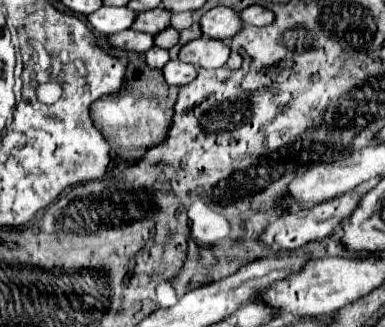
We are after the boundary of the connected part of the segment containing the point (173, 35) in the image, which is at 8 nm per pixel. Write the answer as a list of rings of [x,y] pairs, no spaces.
[[[167,28],[165,32],[161,32],[161,34],[157,34],[157,46],[159,48],[173,48],[175,44],[179,44],[179,30],[175,30],[175,28]]]

